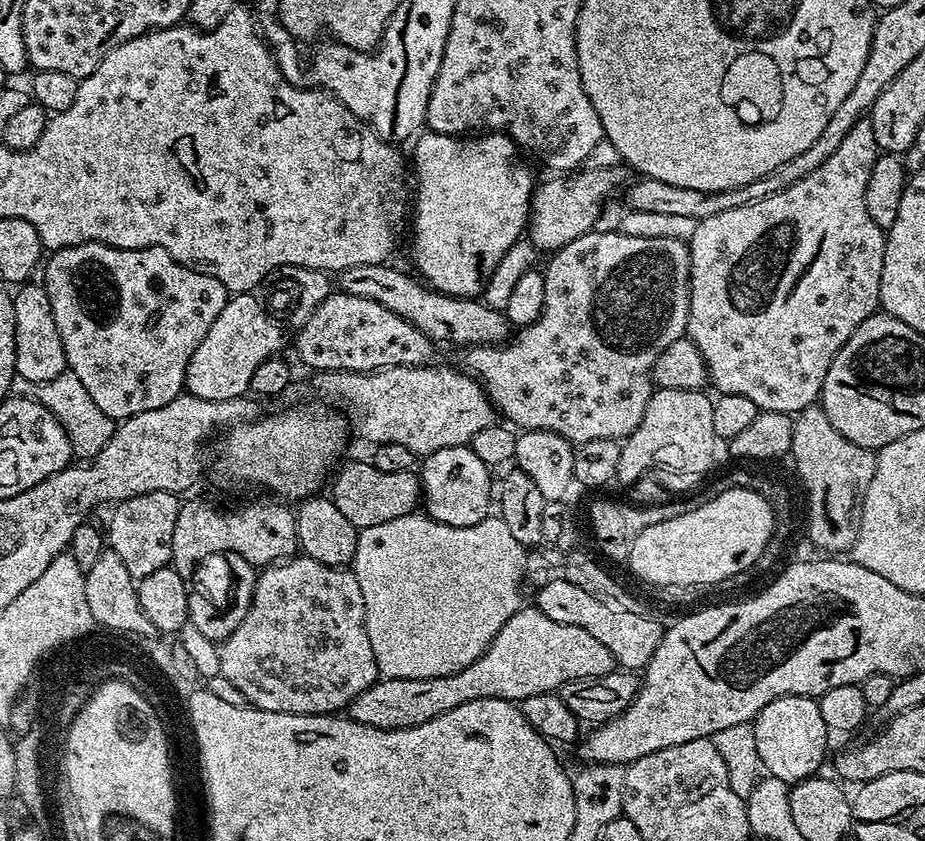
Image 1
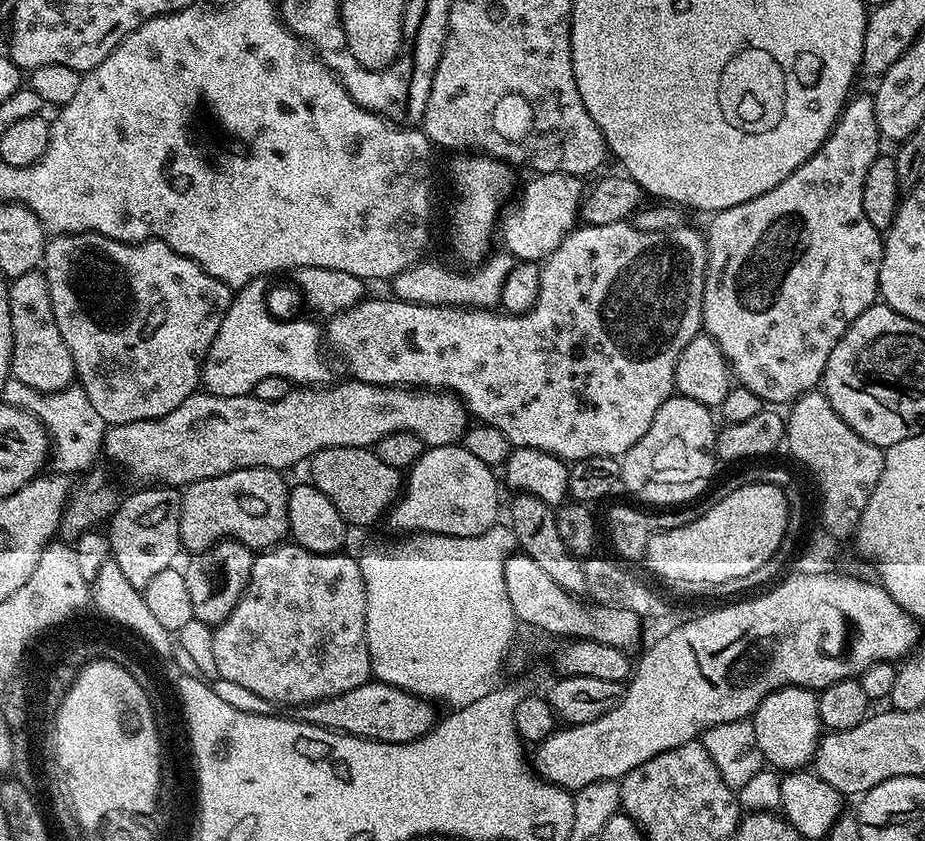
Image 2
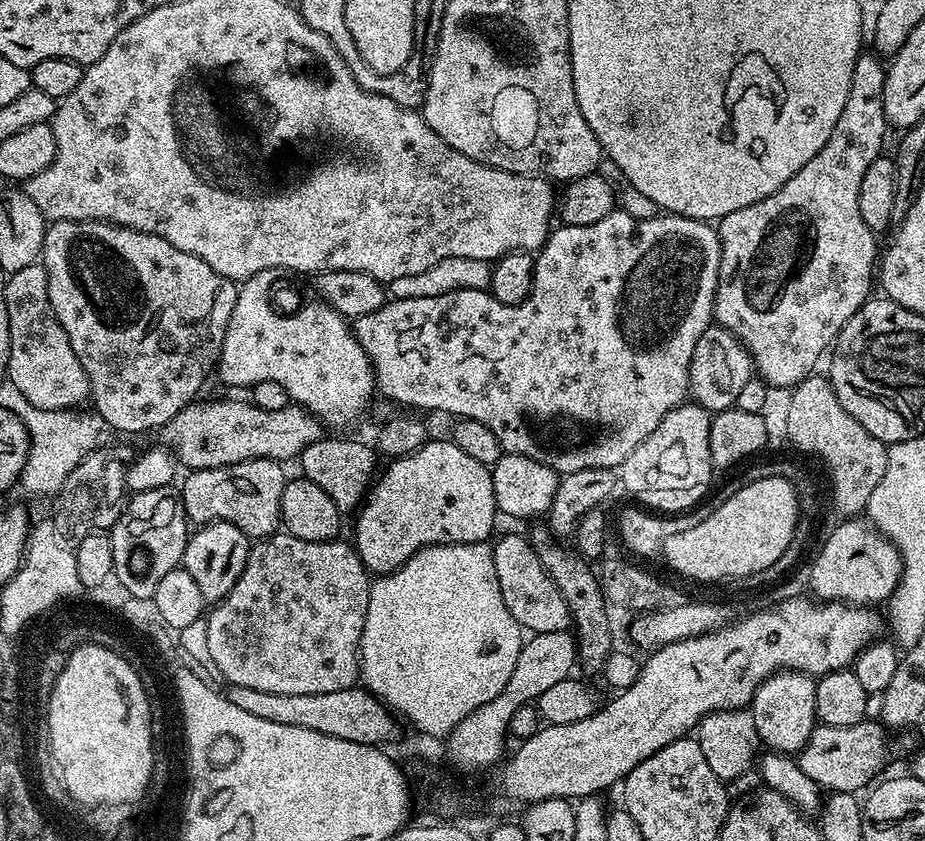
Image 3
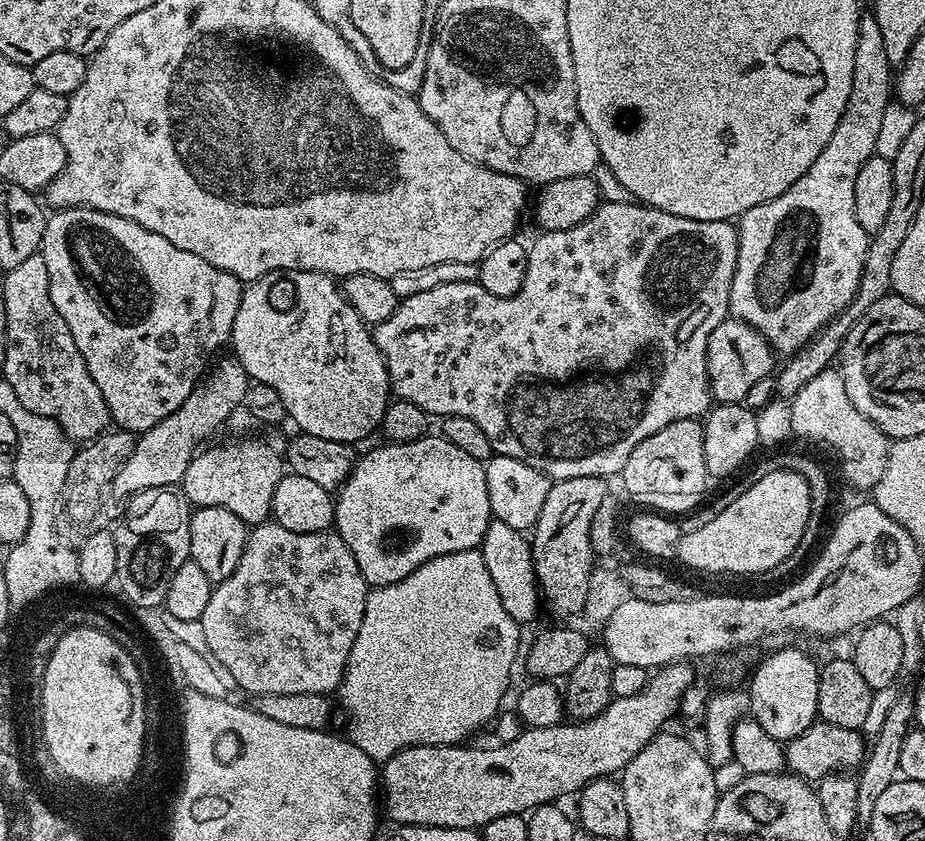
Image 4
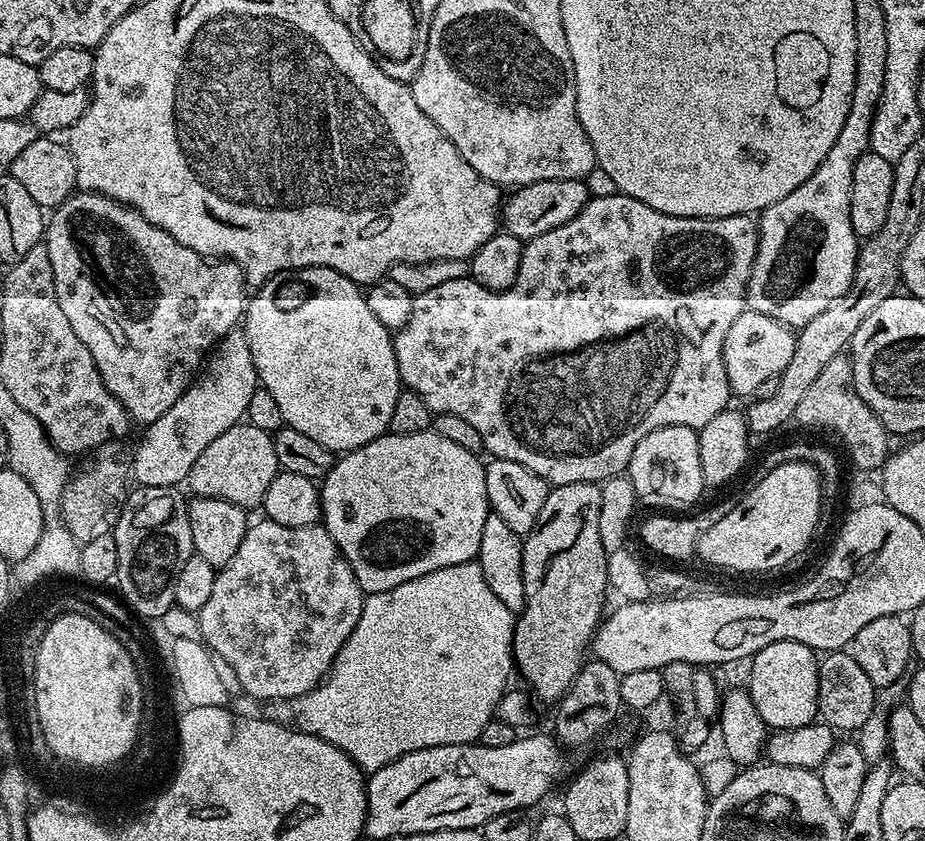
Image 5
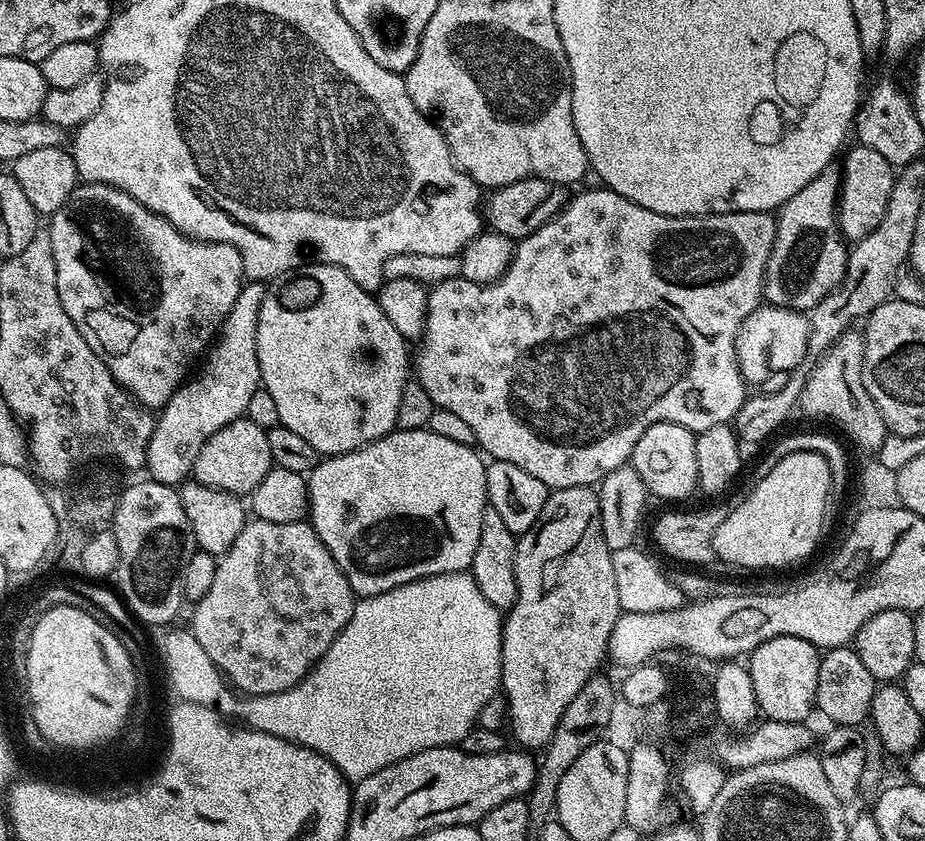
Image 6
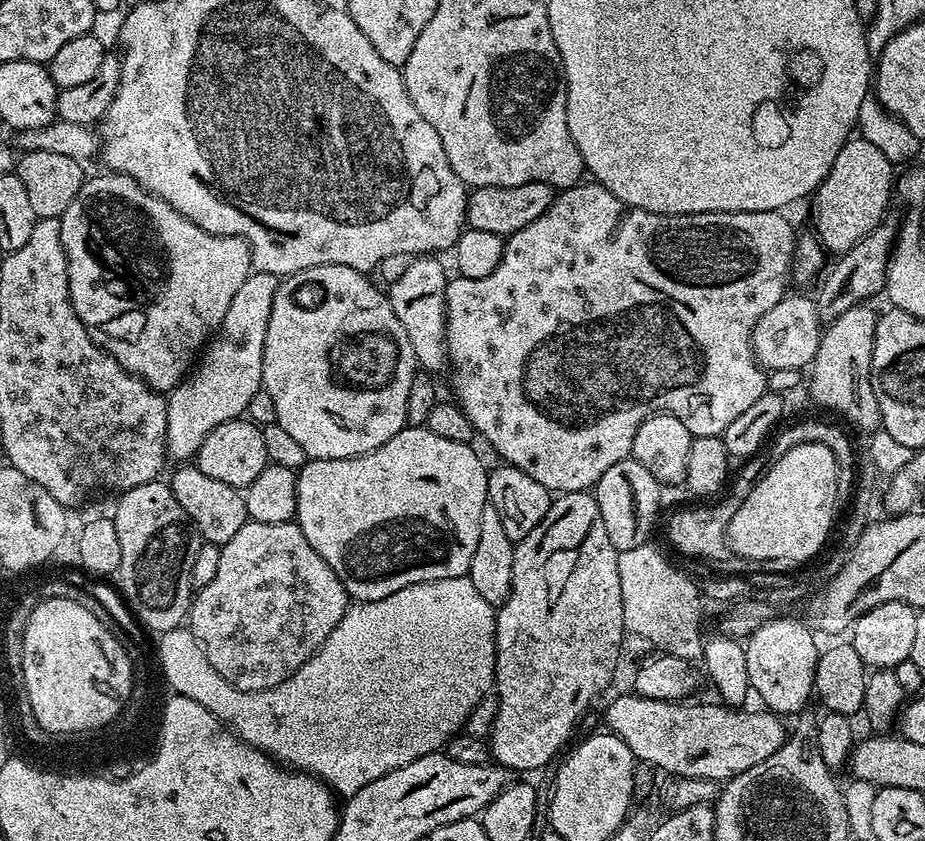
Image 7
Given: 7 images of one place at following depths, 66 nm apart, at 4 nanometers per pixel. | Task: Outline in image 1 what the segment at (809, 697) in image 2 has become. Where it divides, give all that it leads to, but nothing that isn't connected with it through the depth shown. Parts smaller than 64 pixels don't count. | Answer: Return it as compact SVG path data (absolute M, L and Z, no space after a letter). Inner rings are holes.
M778 696L757 714L752 724L754 738L757 739L758 754L763 771L769 777L781 779L789 786L798 784L809 776L815 776L821 771L820 763L828 752L830 733L826 722L822 722L822 710L819 703L810 696Z

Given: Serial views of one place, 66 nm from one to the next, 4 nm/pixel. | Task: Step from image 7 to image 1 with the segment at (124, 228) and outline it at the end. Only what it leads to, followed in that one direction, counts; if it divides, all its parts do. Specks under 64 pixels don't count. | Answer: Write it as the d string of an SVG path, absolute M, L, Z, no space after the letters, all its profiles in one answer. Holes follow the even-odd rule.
M79 244L55 249L49 256L48 265L47 260L43 265L42 283L62 338L66 368L86 386L98 410L119 422L174 402L185 391L186 366L190 366L194 350L230 299L226 286L218 278L178 263L164 248L126 250L109 244Z

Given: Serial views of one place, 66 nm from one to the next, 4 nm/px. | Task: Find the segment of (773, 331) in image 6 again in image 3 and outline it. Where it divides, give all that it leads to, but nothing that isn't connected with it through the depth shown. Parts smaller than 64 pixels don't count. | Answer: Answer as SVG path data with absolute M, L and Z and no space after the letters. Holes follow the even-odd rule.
M710 326L698 338L698 346L694 346L694 354L690 358L688 371L688 391L691 399L709 414L724 412L735 405L742 386L753 379L754 365L750 355L741 344L740 339L719 326Z

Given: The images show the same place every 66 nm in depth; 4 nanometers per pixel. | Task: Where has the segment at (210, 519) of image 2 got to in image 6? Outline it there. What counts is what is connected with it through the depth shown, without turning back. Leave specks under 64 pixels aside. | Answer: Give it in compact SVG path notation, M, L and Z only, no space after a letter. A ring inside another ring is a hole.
M241 418L222 426L218 434L210 434L210 438L206 438L206 446L202 446L202 450L198 450L198 458L194 458L191 479L202 486L232 492L244 498L255 490L262 478L266 478L272 467L267 431L262 426L254 426L254 422L247 418Z

